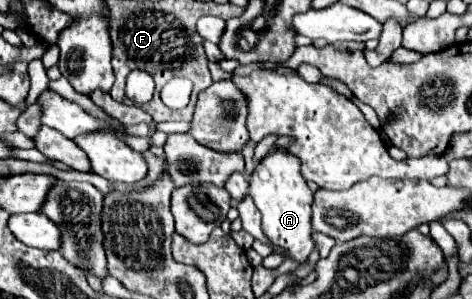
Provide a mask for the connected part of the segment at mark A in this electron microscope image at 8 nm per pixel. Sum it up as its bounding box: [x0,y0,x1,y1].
[248,149,314,263]

